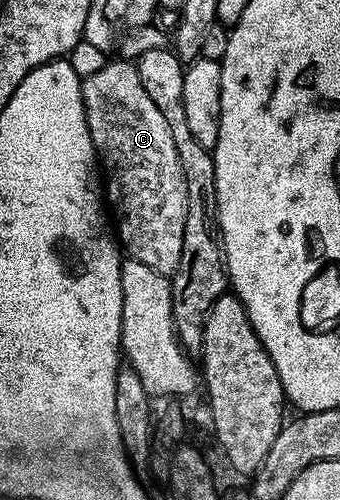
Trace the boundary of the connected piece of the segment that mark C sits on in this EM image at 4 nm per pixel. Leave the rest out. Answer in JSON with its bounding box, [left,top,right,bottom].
[82,60,187,278]

